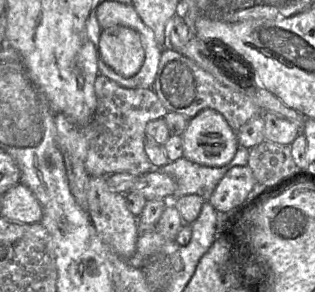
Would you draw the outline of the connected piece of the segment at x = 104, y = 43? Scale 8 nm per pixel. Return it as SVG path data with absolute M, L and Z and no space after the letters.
M122 25L101 30L98 52L107 66L125 78L137 74L145 59L139 33Z

